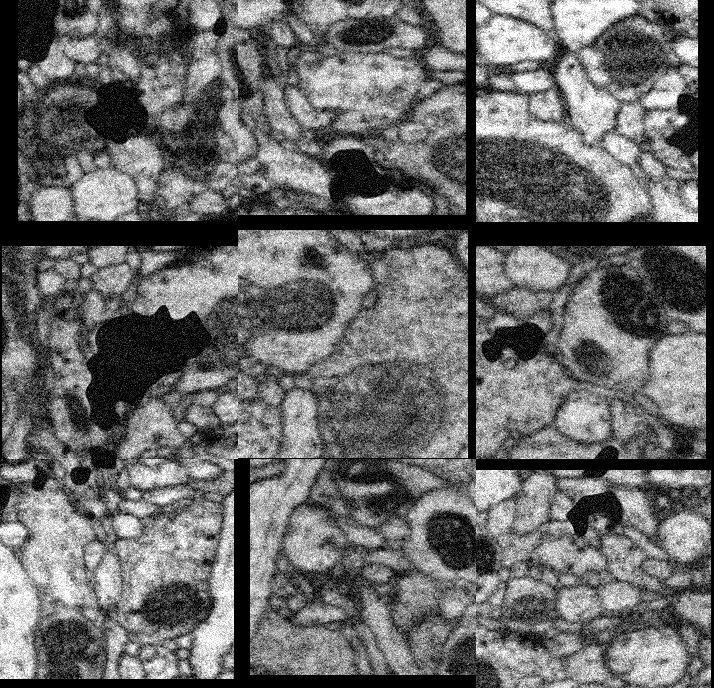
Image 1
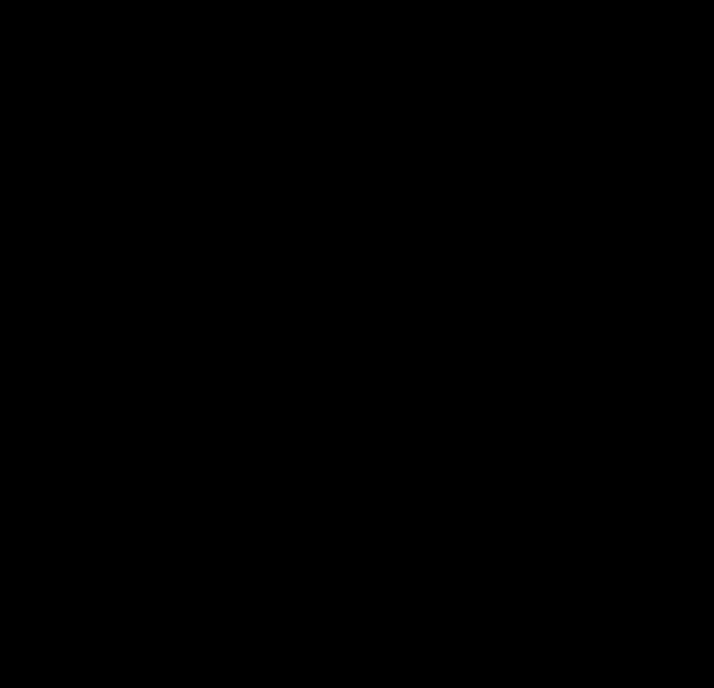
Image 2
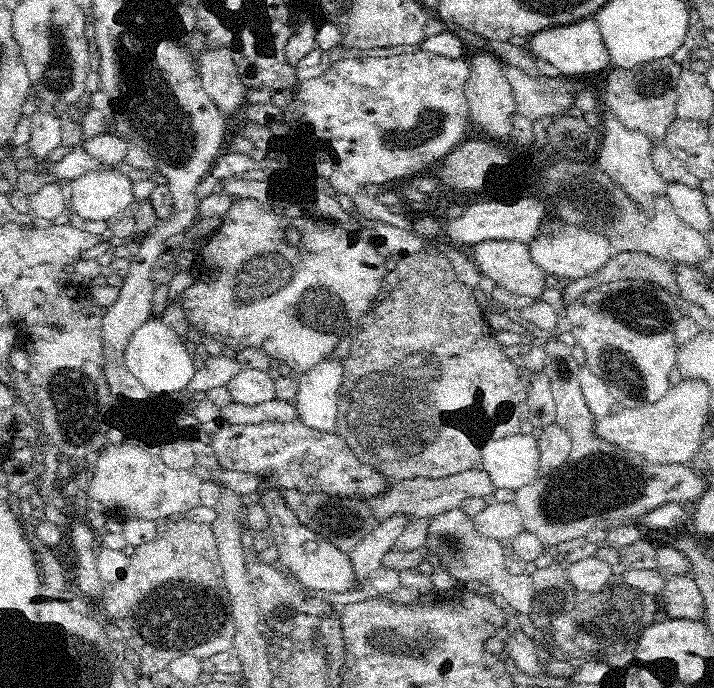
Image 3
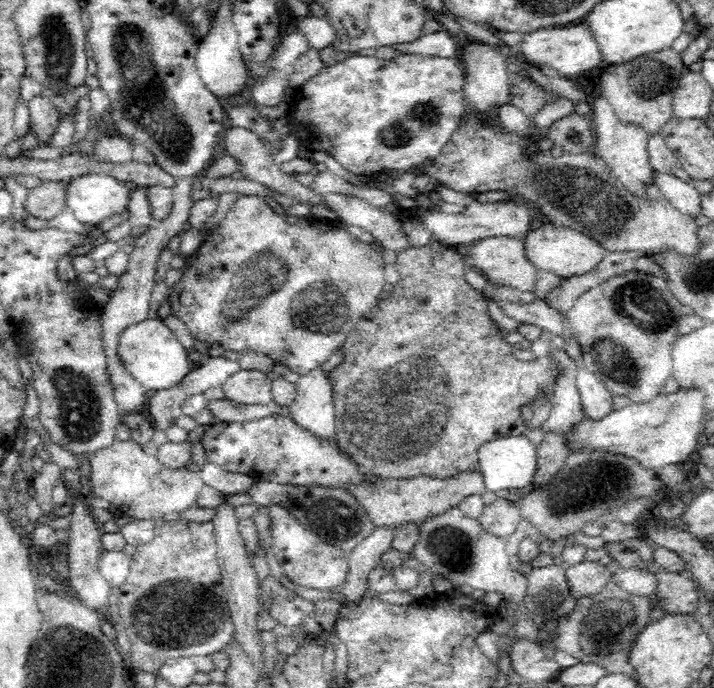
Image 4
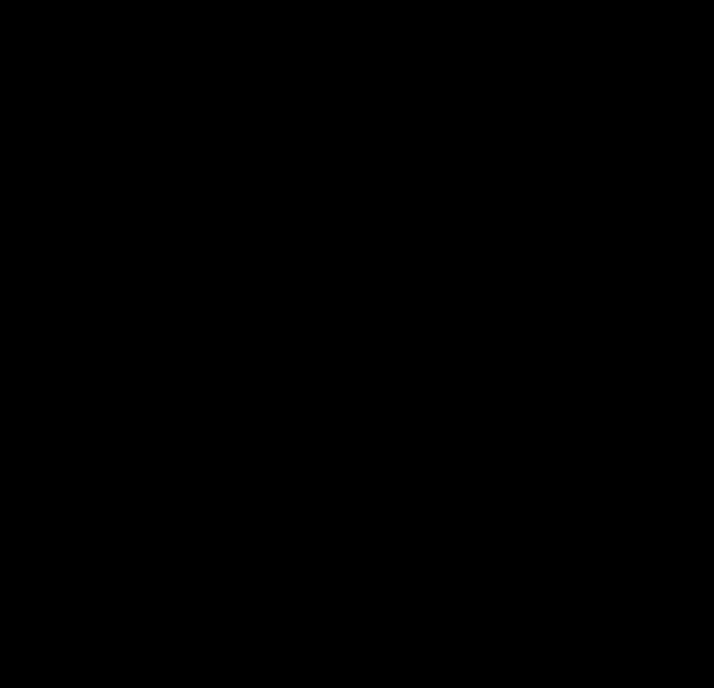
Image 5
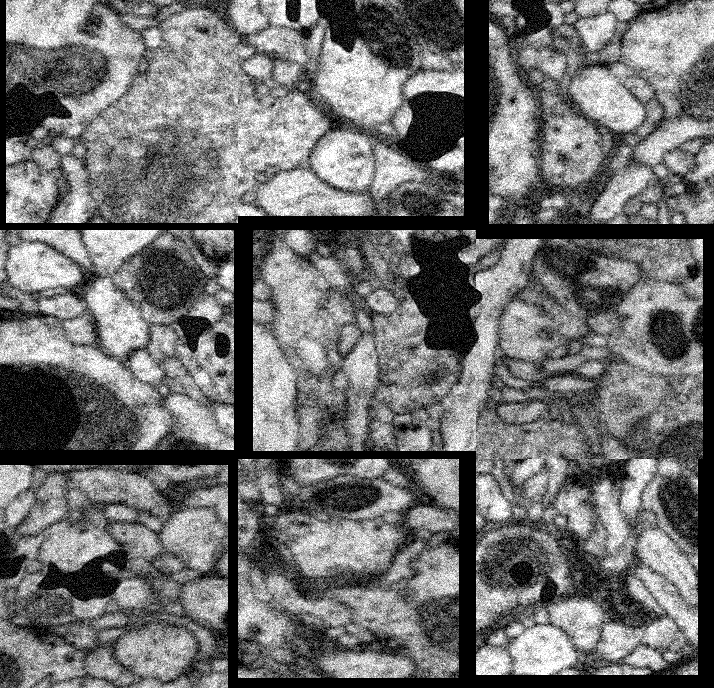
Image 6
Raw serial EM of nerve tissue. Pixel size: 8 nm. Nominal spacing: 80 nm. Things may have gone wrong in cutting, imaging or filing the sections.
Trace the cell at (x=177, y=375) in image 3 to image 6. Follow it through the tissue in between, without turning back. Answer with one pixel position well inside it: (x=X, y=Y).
(x=595, y=90)

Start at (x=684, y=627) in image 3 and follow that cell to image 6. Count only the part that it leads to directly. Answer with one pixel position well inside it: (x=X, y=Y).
(x=160, y=652)

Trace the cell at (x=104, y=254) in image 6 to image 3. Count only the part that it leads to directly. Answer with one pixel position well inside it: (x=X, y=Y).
(x=648, y=25)

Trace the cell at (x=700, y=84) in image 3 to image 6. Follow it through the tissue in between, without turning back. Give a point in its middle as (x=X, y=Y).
(x=207, y=311)

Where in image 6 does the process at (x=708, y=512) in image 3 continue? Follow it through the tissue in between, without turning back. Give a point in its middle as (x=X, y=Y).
(x=192, y=534)

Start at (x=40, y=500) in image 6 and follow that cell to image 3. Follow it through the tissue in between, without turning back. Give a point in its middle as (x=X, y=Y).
(x=556, y=443)

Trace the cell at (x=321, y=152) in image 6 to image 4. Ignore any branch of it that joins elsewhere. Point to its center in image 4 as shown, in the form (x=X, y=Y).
(x=597, y=401)

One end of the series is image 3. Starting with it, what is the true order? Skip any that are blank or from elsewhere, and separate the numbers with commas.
3, 4, 1, 6

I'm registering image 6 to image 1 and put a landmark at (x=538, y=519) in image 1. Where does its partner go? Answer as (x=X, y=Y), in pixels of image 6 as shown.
(x=55, y=514)

